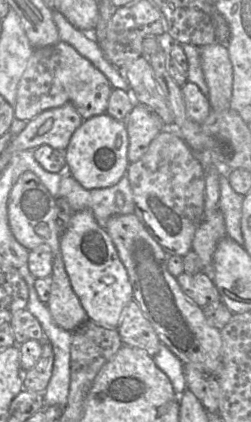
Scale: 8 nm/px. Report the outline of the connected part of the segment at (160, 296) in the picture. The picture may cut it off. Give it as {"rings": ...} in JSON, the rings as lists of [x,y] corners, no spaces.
{"rings":[[[134,213],[111,216],[105,230],[126,268],[133,300],[153,326],[160,342],[183,364],[200,364],[203,371],[218,377],[223,366],[220,330],[207,322],[203,309],[184,294],[176,277],[168,271],[167,259],[170,255],[166,254]]]}

